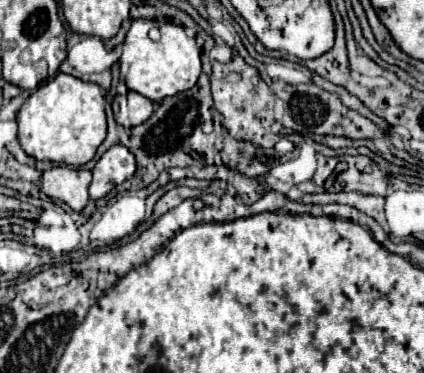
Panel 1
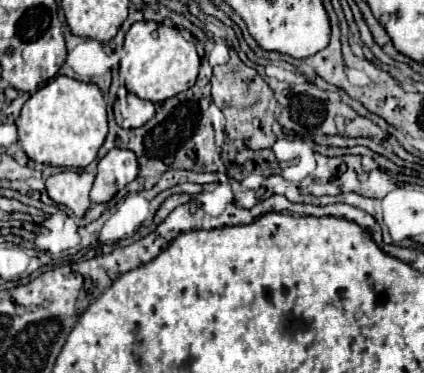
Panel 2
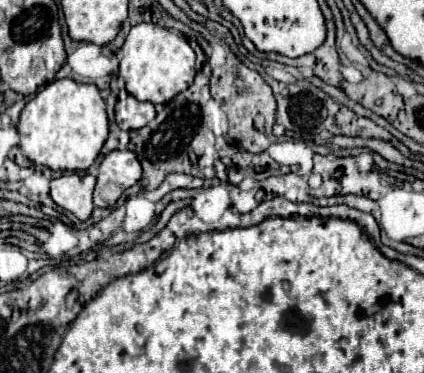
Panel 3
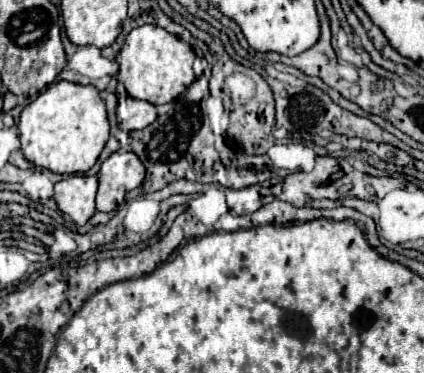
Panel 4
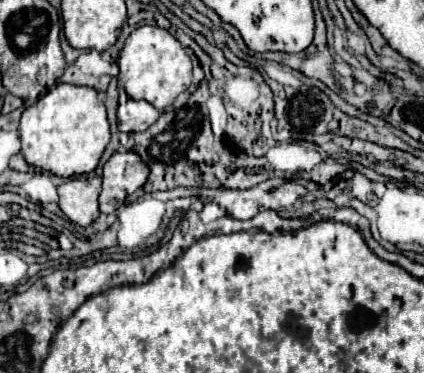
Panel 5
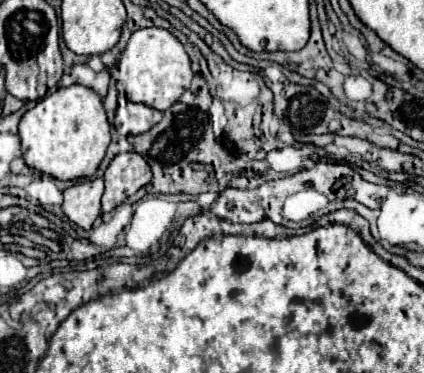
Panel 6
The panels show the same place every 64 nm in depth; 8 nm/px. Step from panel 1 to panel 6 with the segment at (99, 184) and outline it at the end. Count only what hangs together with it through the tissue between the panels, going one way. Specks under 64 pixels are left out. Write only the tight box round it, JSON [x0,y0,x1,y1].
[102,152,152,212]

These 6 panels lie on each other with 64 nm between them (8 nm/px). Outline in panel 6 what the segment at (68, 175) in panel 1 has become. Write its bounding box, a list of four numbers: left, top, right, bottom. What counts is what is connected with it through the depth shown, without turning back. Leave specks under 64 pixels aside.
[64,180,104,230]

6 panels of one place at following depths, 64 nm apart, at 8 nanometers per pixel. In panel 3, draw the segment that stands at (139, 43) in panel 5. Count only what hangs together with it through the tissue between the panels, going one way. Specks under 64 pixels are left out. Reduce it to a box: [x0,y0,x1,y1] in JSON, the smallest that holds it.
[120,24,196,104]

